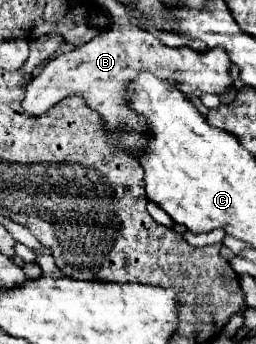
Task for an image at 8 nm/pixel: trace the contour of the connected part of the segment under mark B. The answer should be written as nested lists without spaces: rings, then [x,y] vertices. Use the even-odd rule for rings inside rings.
[[[106,30],[76,50],[52,58],[28,84],[22,108],[28,116],[36,118],[62,98],[82,96],[86,104],[102,116],[104,130],[116,140],[114,150],[124,150],[136,158],[138,146],[142,146],[142,124],[138,122],[138,116],[130,116],[124,90],[134,78],[138,78],[140,72],[152,72],[170,84],[188,84],[194,88],[194,96],[200,98],[202,94],[220,96],[234,86],[230,66],[232,62],[222,48],[212,48],[208,52],[196,52],[192,48],[168,48],[150,30]]]

